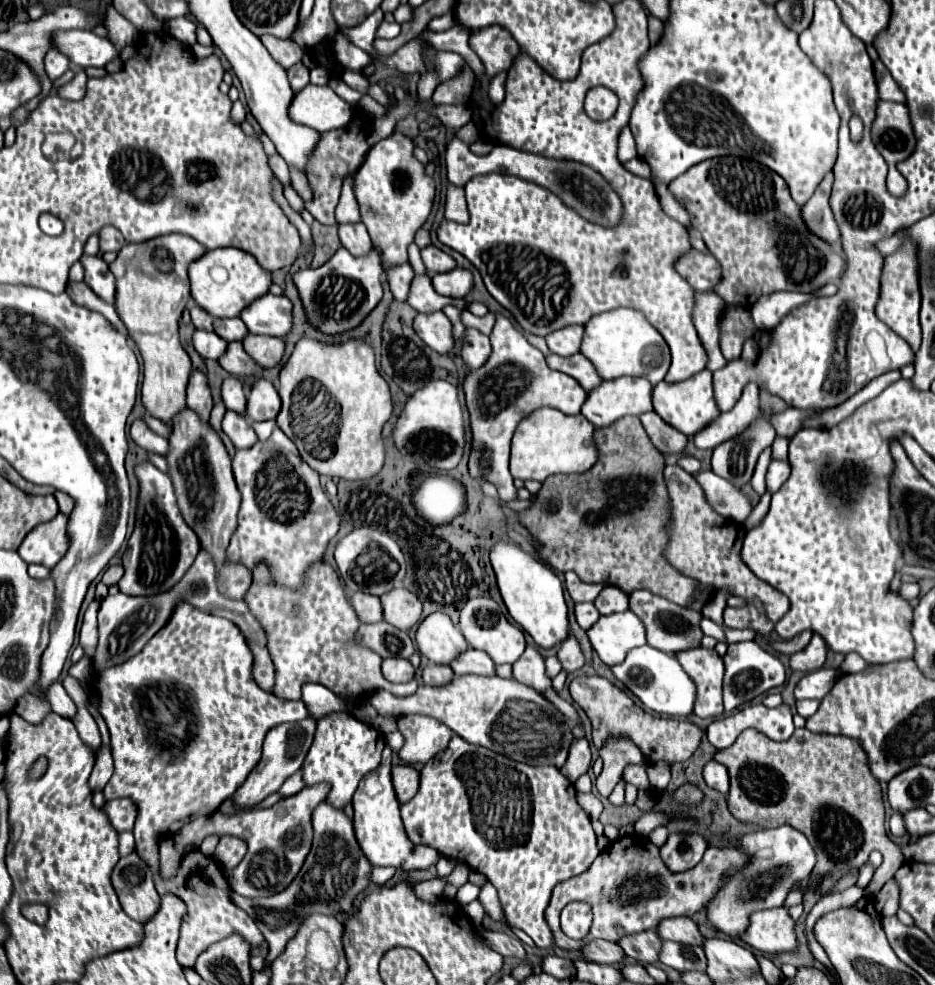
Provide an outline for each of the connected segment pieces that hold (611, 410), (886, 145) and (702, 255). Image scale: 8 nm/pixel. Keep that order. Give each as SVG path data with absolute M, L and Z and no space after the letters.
M618 377L592 389L582 405L582 415L594 427L606 427L624 415L652 411L652 383L644 377Z
M880 99L876 105L876 119L872 121L870 135L888 165L904 161L916 147L908 109L902 103Z
M690 249L676 261L674 269L698 291L712 291L714 283L720 281L718 261L708 251Z

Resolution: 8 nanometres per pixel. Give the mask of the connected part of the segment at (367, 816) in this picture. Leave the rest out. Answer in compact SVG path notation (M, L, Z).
M384 747L380 767L368 773L360 781L352 797L352 807L354 807L352 821L354 821L354 833L358 839L358 845L372 867L394 867L394 869L404 869L404 871L428 869L430 865L436 865L442 855L428 845L414 845L408 839L402 819L400 819L400 803L396 803L396 793L392 789L390 769L392 769L392 751L390 747Z

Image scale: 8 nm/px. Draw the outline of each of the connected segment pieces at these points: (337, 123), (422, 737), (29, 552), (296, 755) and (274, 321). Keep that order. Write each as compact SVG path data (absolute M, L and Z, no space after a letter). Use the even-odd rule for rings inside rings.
M310 83L294 95L288 107L288 117L294 123L324 133L348 125L348 121L352 119L352 107L328 85Z
M398 723L398 731L404 737L404 745L398 751L398 757L404 765L424 765L436 753L440 753L450 737L452 729L444 723Z
M58 513L52 521L38 525L32 533L26 535L24 543L20 545L20 557L26 563L38 563L52 569L68 547L66 521L68 517Z
M304 719L304 721L298 721L298 723L288 723L288 725L274 727L264 739L260 763L252 769L252 773L248 775L244 785L240 789L236 789L236 793L230 797L234 807L240 809L240 811L252 809L260 801L264 801L268 795L276 793L282 787L282 783L302 767L304 757L306 757L310 745L312 745L316 727L317 721L314 721L314 719ZM258 773L262 773L262 775L258 775Z
M266 293L248 305L240 319L254 335L284 337L292 327L292 303L284 295Z

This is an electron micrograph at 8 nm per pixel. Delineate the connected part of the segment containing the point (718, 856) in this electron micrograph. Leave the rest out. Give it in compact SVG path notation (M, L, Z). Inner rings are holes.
M638 833L632 837L626 835L622 841L614 841L610 847L606 847L590 865L588 873L572 877L554 887L552 899L546 907L546 921L554 933L556 945L562 949L578 951L592 939L606 939L614 943L628 933L656 929L664 917L692 917L704 909L712 897L716 897L716 893L722 889L720 885L724 877L734 875L738 869L744 869L748 861L750 857L742 849L710 847L706 849L696 869L690 869L688 873L668 873L668 867L660 859L658 847L648 837ZM572 901L588 903L594 915L590 933L580 941L566 937L560 929L560 911Z

